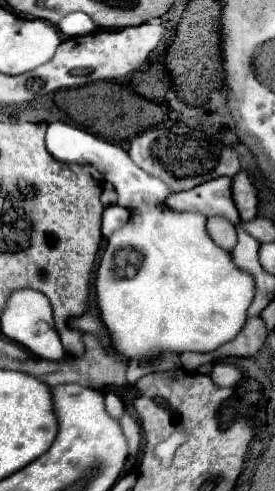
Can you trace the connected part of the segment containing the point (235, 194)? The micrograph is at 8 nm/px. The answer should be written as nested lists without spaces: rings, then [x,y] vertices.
[[[238,172],[232,178],[232,200],[238,208],[238,214],[242,222],[248,222],[256,216],[256,204],[258,204],[258,192],[246,172]]]

